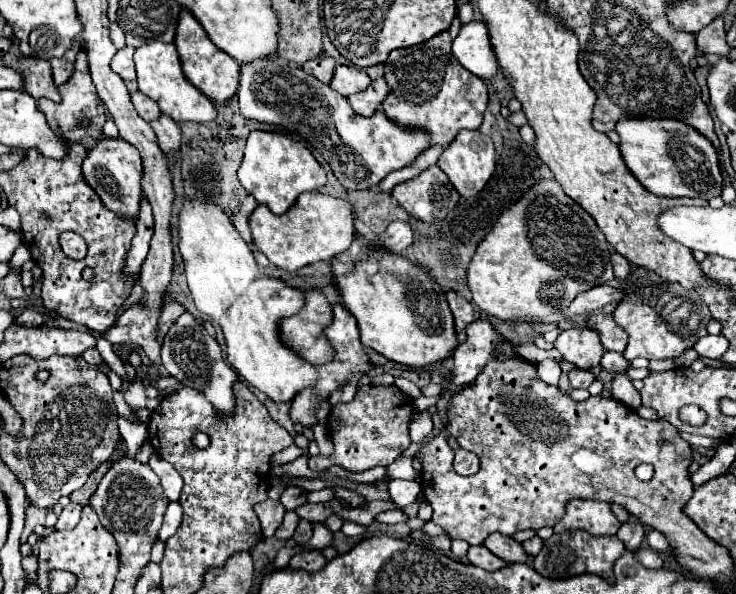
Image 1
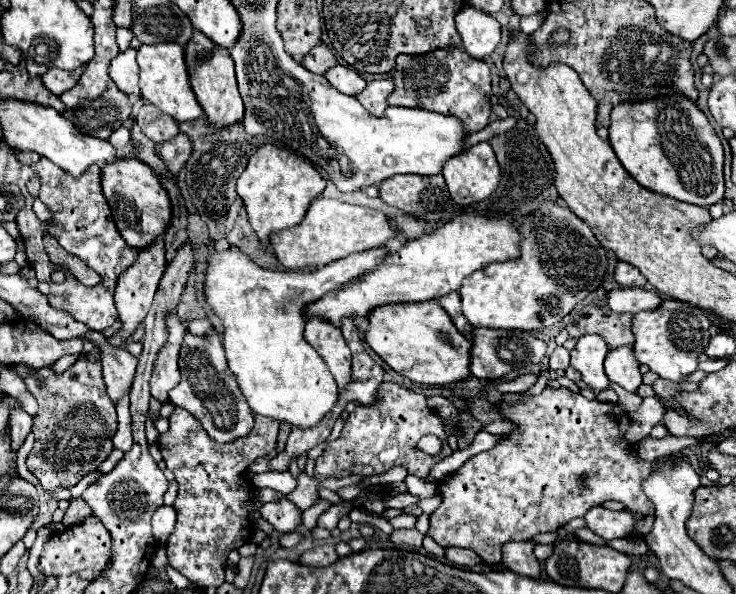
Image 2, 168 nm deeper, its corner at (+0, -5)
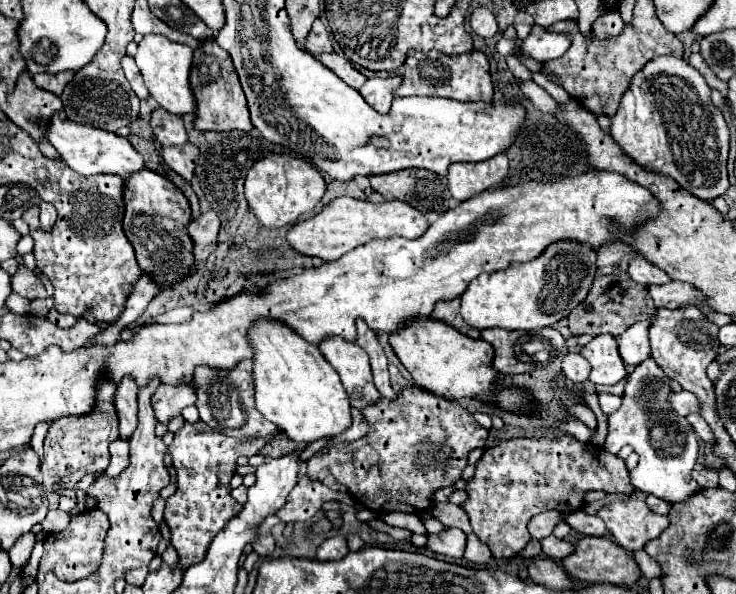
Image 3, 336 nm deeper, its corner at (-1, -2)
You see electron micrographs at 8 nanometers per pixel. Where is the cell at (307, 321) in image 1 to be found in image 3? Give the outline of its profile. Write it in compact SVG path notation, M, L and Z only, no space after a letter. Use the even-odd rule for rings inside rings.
M329 336L327 340L323 340L323 344L319 344L319 350L341 376L343 388L353 408L361 410L381 398L377 388L373 386L369 358L361 346L343 340L341 336L339 338Z

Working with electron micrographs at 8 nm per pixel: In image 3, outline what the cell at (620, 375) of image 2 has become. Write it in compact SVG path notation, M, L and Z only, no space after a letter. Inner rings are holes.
M637 322L617 338L619 354L627 368L635 368L639 362L649 358L647 328L649 328L649 322Z

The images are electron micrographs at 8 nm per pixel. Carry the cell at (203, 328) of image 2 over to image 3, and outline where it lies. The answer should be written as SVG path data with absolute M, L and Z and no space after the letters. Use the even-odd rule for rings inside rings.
M191 307L176 308L176 309L173 309L173 310L165 312L163 314L158 315L156 317L156 322L157 323L163 323L163 324L186 323L187 321L191 320L192 311L193 310Z

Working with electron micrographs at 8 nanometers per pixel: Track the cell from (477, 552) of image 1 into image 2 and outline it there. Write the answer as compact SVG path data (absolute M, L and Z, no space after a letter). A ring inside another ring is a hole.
M446 547L446 559L456 565L456 567L474 567L480 565L482 559L478 559L478 555L474 555L474 551L466 551L460 547Z

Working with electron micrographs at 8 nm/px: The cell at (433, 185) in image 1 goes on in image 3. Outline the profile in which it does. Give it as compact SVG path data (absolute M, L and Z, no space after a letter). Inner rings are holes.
M397 170L371 176L371 188L385 200L403 200L421 212L443 214L453 206L447 178L431 170Z

